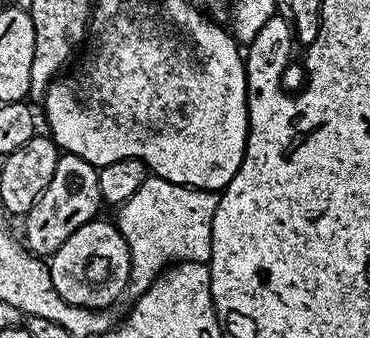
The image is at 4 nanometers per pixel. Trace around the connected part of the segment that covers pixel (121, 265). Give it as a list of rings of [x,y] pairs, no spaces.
[[[93,220],[82,224],[62,248],[51,255],[50,267],[53,284],[58,294],[70,305],[108,308],[116,302],[127,289],[131,276],[131,254],[128,242],[111,221]]]

